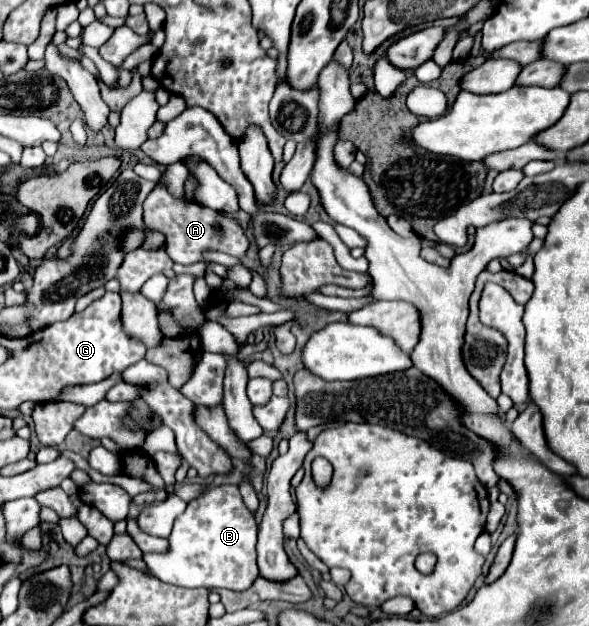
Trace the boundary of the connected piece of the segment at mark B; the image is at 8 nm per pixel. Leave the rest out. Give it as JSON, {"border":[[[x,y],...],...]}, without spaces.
{"border":[[[221,485],[193,499],[185,513],[177,517],[169,537],[169,551],[145,553],[143,561],[151,575],[177,587],[245,591],[259,577],[255,543],[257,523],[237,493],[237,485]]]}

